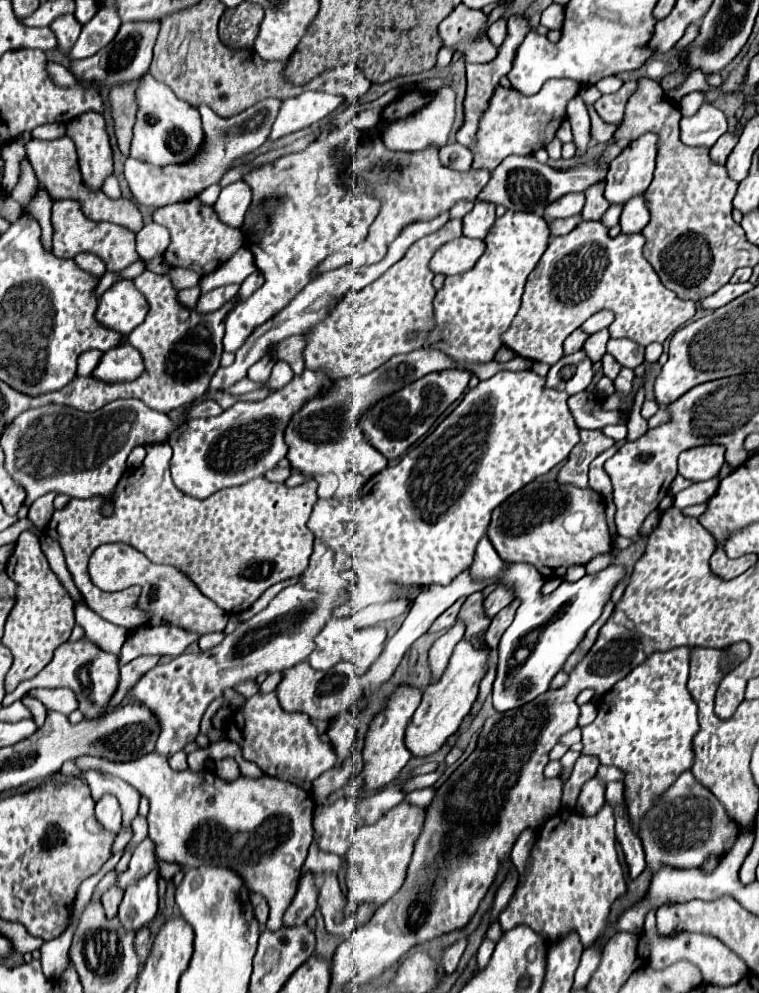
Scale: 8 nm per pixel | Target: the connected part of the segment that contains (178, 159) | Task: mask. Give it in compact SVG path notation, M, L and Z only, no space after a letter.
M145 73L139 81L139 87L135 91L137 101L137 121L133 127L133 143L131 143L131 157L151 163L151 165L171 165L171 163L183 163L189 161L201 141L203 141L203 129L201 129L201 115L197 107L191 107L189 103L175 97L175 93L165 85L153 79L151 73Z

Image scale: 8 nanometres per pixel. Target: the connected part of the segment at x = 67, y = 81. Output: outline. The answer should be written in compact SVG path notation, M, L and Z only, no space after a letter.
M47 61L47 73L51 75L51 81L57 81L57 85L61 85L61 87L77 85L77 79L63 65L59 65L59 63Z

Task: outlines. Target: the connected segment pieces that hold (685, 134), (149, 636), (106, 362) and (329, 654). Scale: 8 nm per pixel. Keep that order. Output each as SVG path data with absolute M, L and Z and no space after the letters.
M703 103L701 109L681 119L681 141L685 145L713 147L717 139L727 131L727 117L711 103Z
M149 625L141 631L133 631L127 637L119 653L119 665L125 665L141 655L181 655L199 635L183 631L171 625Z
M123 343L107 353L103 353L99 365L93 371L95 379L115 383L115 381L133 381L143 371L143 361L137 349L129 343Z
M333 617L329 619L329 623L323 627L323 631L315 637L315 651L309 655L309 663L313 669L331 669L335 663L339 661L349 661L353 665L357 665L363 673L377 661L377 657L381 655L383 647L385 647L385 639L387 639L387 631L381 625L375 627L363 627L363 629L355 629L353 633L347 633L347 617Z

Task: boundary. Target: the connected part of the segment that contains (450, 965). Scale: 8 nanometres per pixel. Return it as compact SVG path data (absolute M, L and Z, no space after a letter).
M459 939L459 941L455 941L453 945L449 945L449 947L445 947L441 951L441 963L443 963L443 967L445 967L447 973L453 973L455 971L457 963L459 963L459 957L463 955L465 945L467 945L467 941L465 939Z

